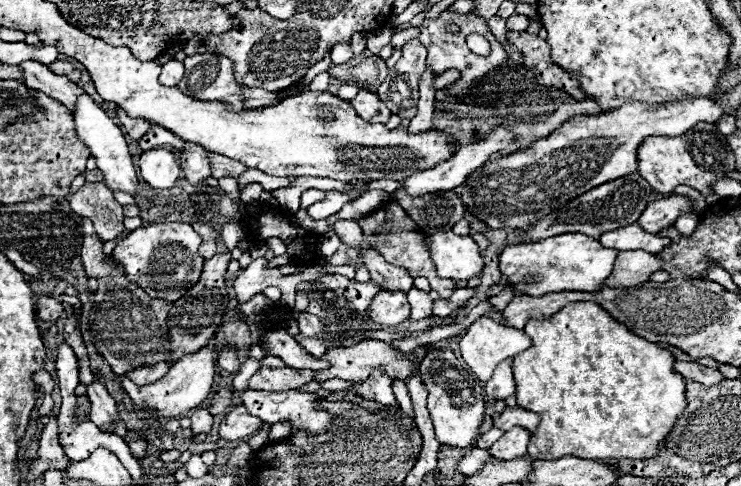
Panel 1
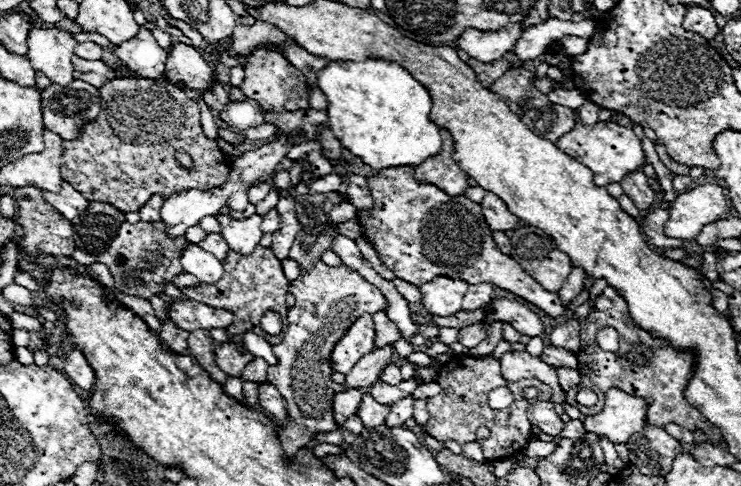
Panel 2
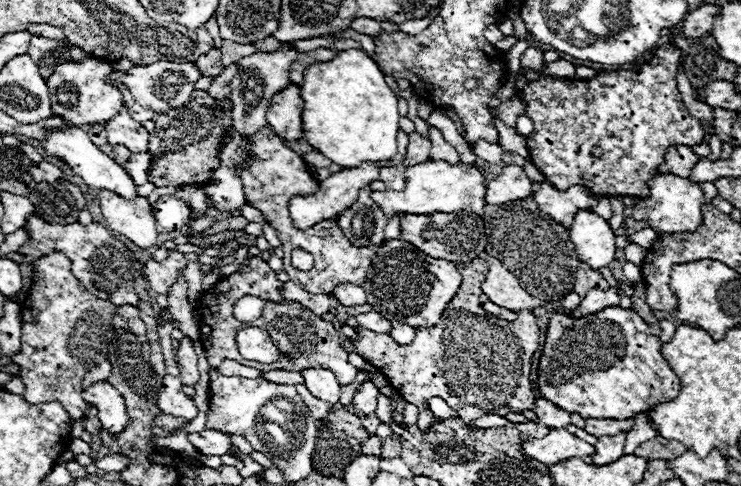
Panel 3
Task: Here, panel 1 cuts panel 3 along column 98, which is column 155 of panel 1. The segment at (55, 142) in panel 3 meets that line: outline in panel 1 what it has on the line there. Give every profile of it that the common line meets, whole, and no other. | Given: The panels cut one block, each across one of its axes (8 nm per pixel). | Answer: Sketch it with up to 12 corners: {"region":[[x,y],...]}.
{"region":[[168,150],[140,156],[140,174],[160,190],[174,188],[180,164]]}

